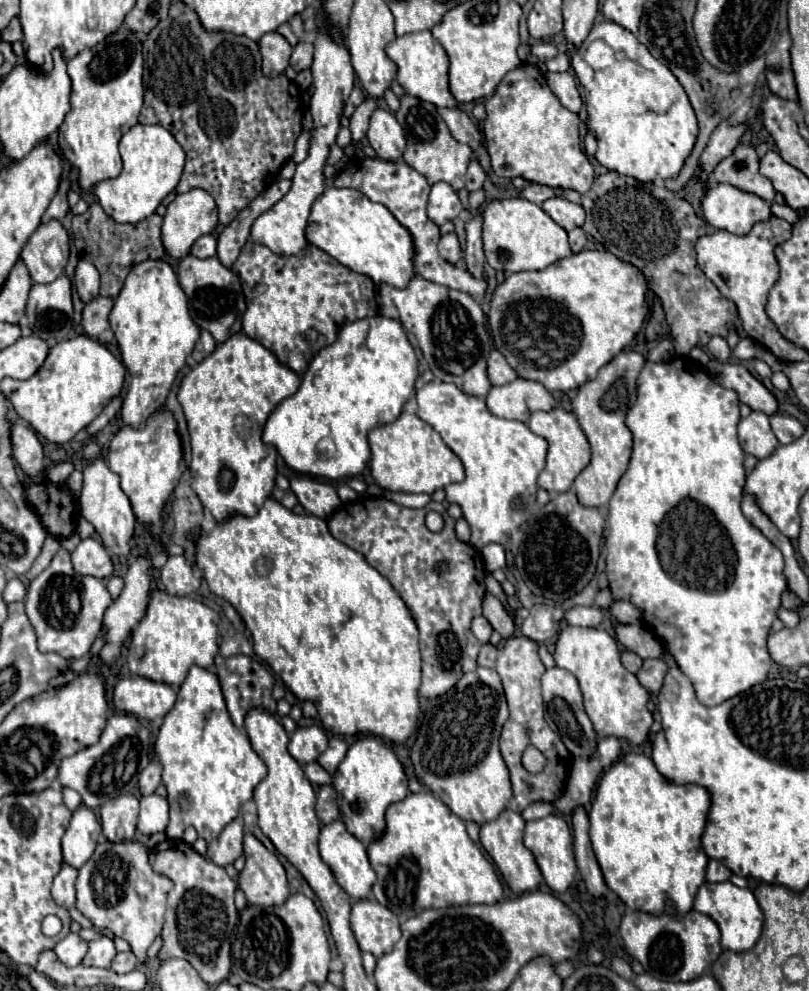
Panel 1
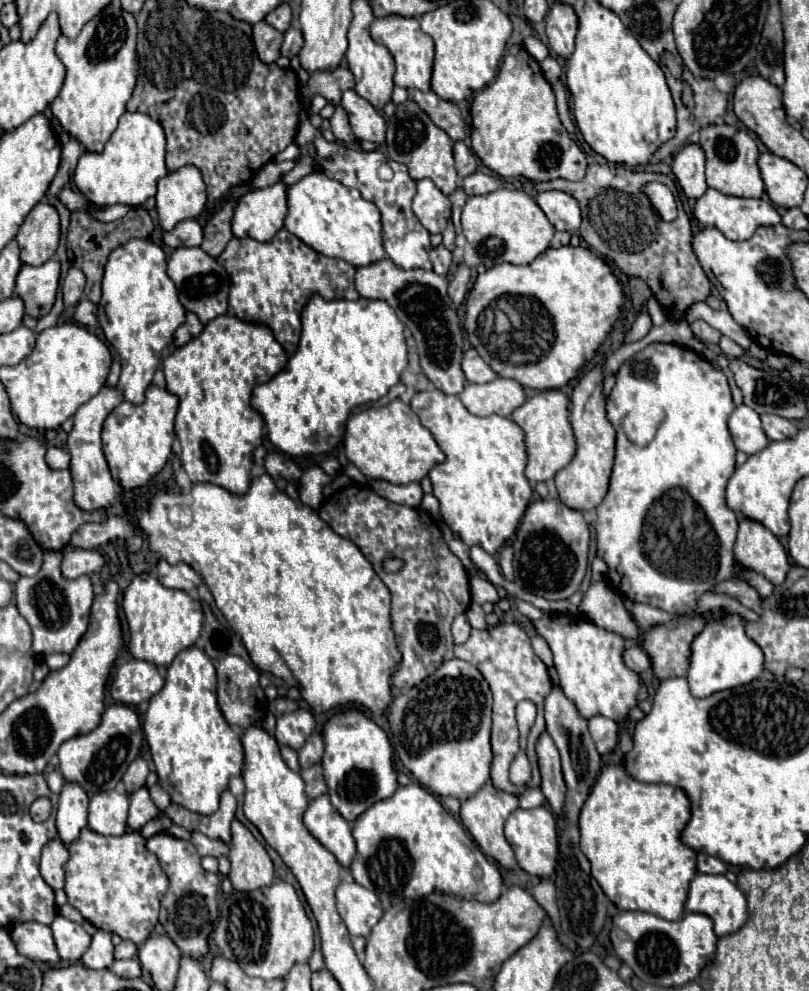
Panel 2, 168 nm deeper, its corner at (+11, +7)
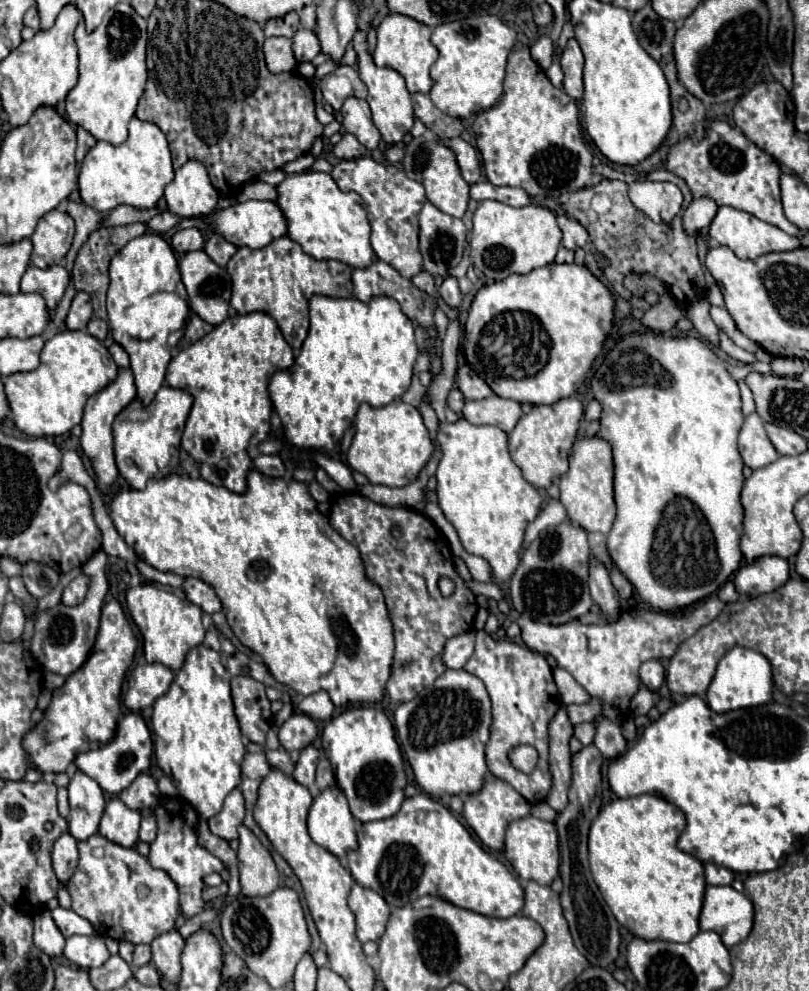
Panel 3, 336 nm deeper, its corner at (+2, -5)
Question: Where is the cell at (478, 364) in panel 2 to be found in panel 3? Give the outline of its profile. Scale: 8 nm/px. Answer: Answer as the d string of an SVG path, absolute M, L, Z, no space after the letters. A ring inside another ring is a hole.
M467 364L457 368L455 380L457 380L457 388L465 396L465 400L483 400L493 394L493 390L489 390L489 386L485 386L485 382L481 382L481 378L477 374L473 374Z

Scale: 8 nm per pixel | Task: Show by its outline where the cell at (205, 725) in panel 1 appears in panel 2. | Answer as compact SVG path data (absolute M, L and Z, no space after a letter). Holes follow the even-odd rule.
M196 646L174 658L164 688L150 698L150 708L144 716L144 736L162 788L170 794L174 804L190 812L202 816L214 814L230 778L242 774L244 748L240 736L232 732L216 704L214 664Z

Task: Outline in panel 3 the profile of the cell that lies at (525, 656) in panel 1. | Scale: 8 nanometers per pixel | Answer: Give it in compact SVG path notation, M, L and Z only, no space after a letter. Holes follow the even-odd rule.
M483 630L477 632L477 642L475 642L475 652L463 666L465 672L477 676L483 680L489 698L491 698L491 736L489 742L485 744L485 760L489 766L489 772L505 782L509 782L525 800L531 804L543 802L551 790L551 770L549 770L549 736L547 736L547 726L553 714L557 712L557 706L561 704L557 686L553 682L553 674L545 658L537 652L531 652L523 644L515 644L511 640L493 640L489 634ZM519 744L529 744L537 748L539 752L539 762L537 768L531 774L523 774L515 770L507 758L509 750L519 746Z

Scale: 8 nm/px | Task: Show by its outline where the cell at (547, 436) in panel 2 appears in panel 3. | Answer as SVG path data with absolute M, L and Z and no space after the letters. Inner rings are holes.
M563 398L551 406L533 406L531 412L523 414L517 422L517 426L513 428L513 432L507 436L507 446L509 446L509 454L513 458L513 462L521 468L523 478L533 484L535 488L549 488L551 482L555 478L559 478L561 474L565 474L565 470L569 468L569 450L575 442L577 430L579 430L579 422L583 418L583 406L577 398Z

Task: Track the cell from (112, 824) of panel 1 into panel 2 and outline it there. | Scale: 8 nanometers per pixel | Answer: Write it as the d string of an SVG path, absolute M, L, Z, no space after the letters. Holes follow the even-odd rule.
M106 790L90 798L88 826L102 836L120 836L126 832L128 796Z

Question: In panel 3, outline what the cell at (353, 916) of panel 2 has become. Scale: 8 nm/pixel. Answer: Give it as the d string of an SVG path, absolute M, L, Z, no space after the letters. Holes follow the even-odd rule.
M353 884L349 894L349 908L357 920L357 938L361 942L379 940L389 920L389 904L371 888Z

